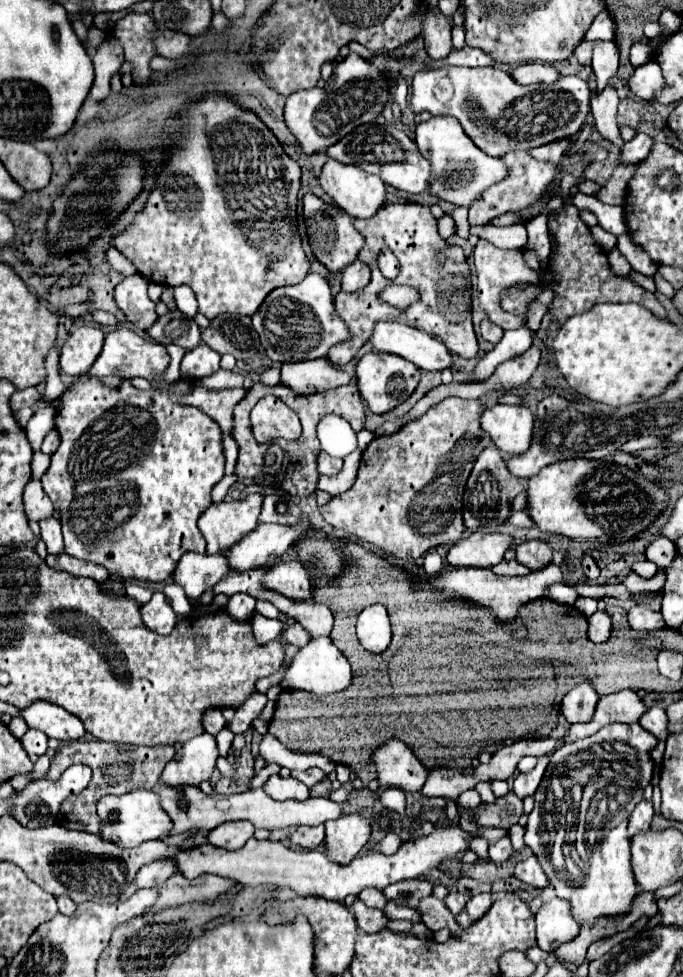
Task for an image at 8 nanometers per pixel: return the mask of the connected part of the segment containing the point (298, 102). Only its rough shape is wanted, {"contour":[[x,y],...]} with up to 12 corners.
{"contour":[[350,54],[326,88],[288,96],[284,122],[318,154],[388,104],[390,82]]}

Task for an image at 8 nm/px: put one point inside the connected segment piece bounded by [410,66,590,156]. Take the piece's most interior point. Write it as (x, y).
(476, 96)

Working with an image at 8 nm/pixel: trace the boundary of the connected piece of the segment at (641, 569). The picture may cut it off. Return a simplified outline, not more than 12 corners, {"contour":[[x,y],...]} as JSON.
{"contour":[[644,560],[632,566],[638,576],[652,578],[658,572],[654,562]]}

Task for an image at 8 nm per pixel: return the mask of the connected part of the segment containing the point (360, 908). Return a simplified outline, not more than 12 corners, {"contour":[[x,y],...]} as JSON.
{"contour":[[360,898],[354,902],[358,928],[374,934],[386,928],[386,916],[368,908]]}

